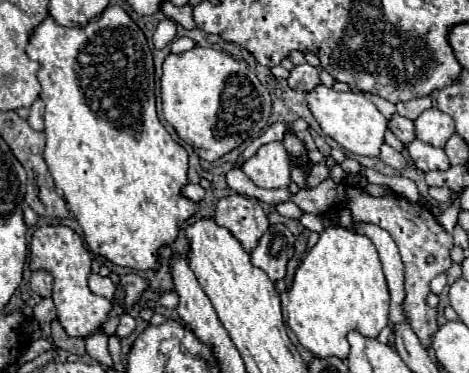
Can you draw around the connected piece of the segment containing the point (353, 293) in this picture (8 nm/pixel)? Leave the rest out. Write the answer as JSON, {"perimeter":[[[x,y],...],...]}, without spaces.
{"perimeter":[[[328,227],[296,269],[288,291],[288,327],[298,341],[316,357],[348,355],[346,335],[358,329],[362,335],[378,337],[388,325],[388,287],[376,247],[366,235],[346,227]]]}

